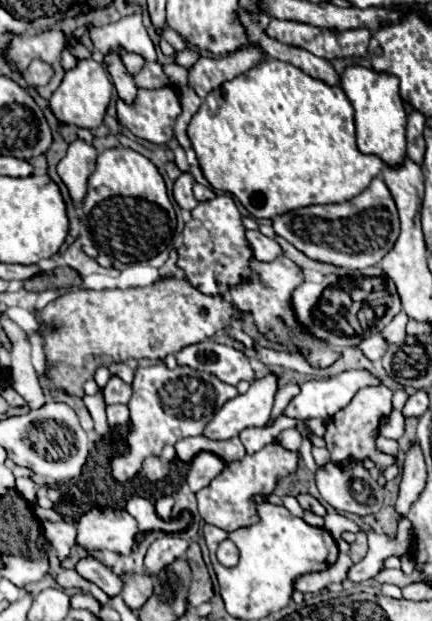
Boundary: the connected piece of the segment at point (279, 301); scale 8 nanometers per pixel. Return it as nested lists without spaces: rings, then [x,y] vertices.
[[[278,256],[272,262],[260,262],[256,258],[250,258],[248,262],[250,266],[250,276],[242,278],[238,284],[230,286],[230,300],[236,308],[240,310],[248,310],[256,322],[264,328],[264,336],[276,344],[284,344],[284,348],[304,348],[308,352],[308,360],[312,360],[312,364],[320,364],[320,366],[328,366],[336,360],[338,350],[334,350],[332,346],[328,346],[322,340],[312,340],[312,336],[308,336],[308,340],[304,340],[304,336],[300,336],[300,332],[296,332],[296,320],[292,320],[292,308],[288,308],[288,296],[292,294],[292,288],[296,288],[304,276],[302,270],[288,260],[286,256]]]

